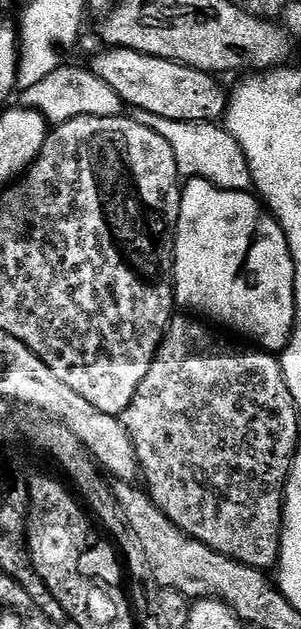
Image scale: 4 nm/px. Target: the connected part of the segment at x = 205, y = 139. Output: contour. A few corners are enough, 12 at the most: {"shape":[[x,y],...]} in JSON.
{"shape":[[141,110],[138,124],[174,148],[181,179],[253,189],[246,156],[223,125]]}

